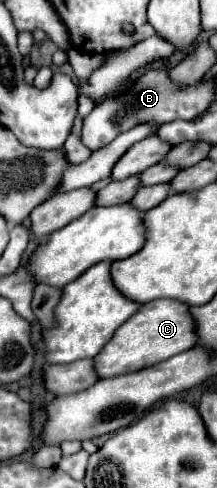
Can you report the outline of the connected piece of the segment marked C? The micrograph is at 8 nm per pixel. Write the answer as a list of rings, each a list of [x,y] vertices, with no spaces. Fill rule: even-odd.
[[[155,299],[147,305],[141,305],[111,337],[111,341],[95,355],[95,373],[97,377],[115,377],[123,373],[133,373],[143,367],[161,363],[173,355],[179,355],[195,345],[195,325],[187,311],[189,307],[173,299]]]

